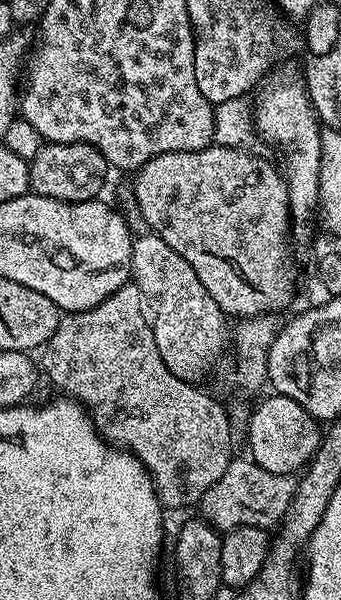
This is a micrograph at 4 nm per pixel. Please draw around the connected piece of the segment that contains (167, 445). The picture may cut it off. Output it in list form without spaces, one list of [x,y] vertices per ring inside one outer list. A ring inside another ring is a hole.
[[[128,280],[102,304],[83,312],[68,312],[61,317],[54,336],[42,348],[38,366],[43,377],[57,386],[61,395],[76,399],[91,416],[96,431],[113,448],[129,450],[150,472],[160,505],[169,511],[183,506],[195,507],[207,490],[222,480],[222,472],[231,464],[232,429],[229,411],[211,398],[199,385],[174,376],[166,368],[154,344],[154,332],[136,283]]]

